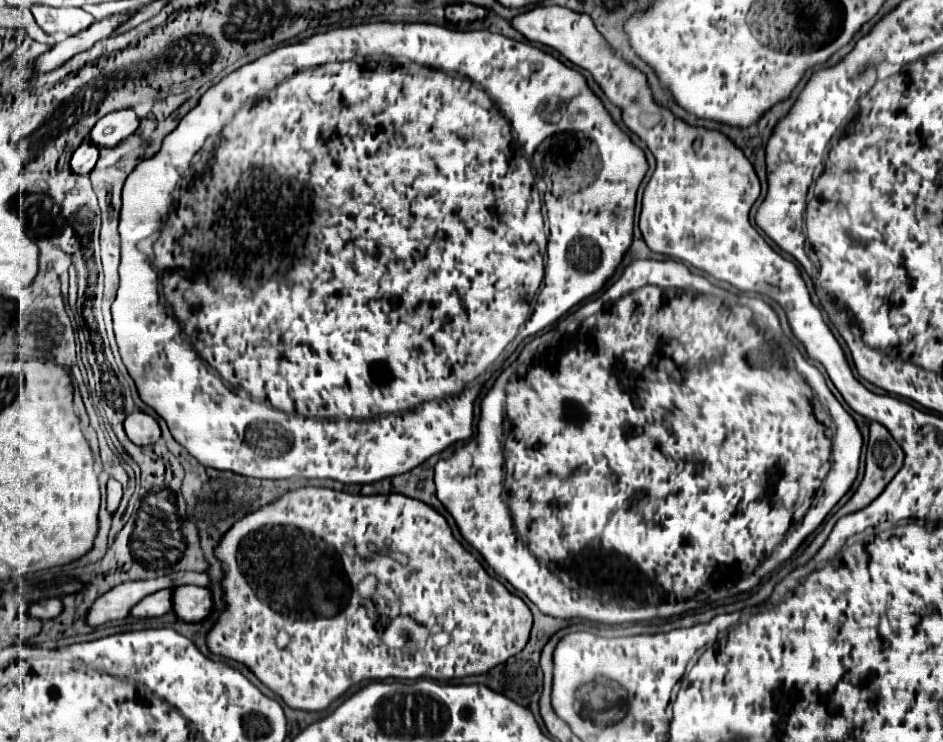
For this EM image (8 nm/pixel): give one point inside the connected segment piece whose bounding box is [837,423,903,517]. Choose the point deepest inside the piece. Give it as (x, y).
(884, 456)

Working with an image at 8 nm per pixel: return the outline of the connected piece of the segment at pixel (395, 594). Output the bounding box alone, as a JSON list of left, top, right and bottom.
[207,487,533,711]

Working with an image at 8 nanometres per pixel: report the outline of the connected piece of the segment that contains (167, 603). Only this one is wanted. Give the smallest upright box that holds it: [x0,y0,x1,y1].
[131,589,173,617]

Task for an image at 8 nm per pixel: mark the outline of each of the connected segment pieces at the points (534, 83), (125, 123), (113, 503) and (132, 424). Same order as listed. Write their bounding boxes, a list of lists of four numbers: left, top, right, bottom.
[[111,21,649,483],[89,109,139,147],[107,479,121,515],[125,411,161,445]]

